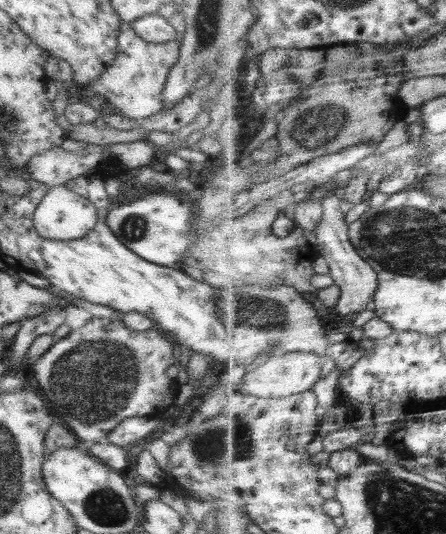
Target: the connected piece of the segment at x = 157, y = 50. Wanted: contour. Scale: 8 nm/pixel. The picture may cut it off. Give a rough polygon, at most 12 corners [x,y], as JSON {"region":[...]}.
{"region":[[123,23],[115,59],[87,84],[97,101],[142,121],[180,42],[147,43]]}

